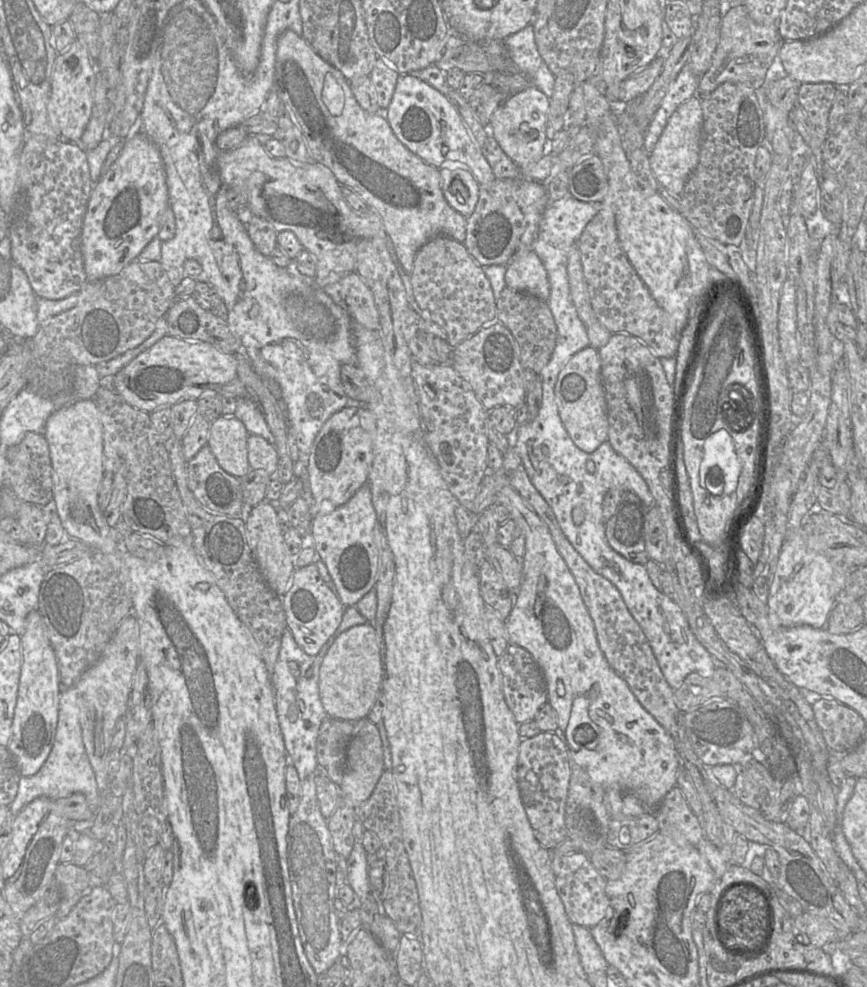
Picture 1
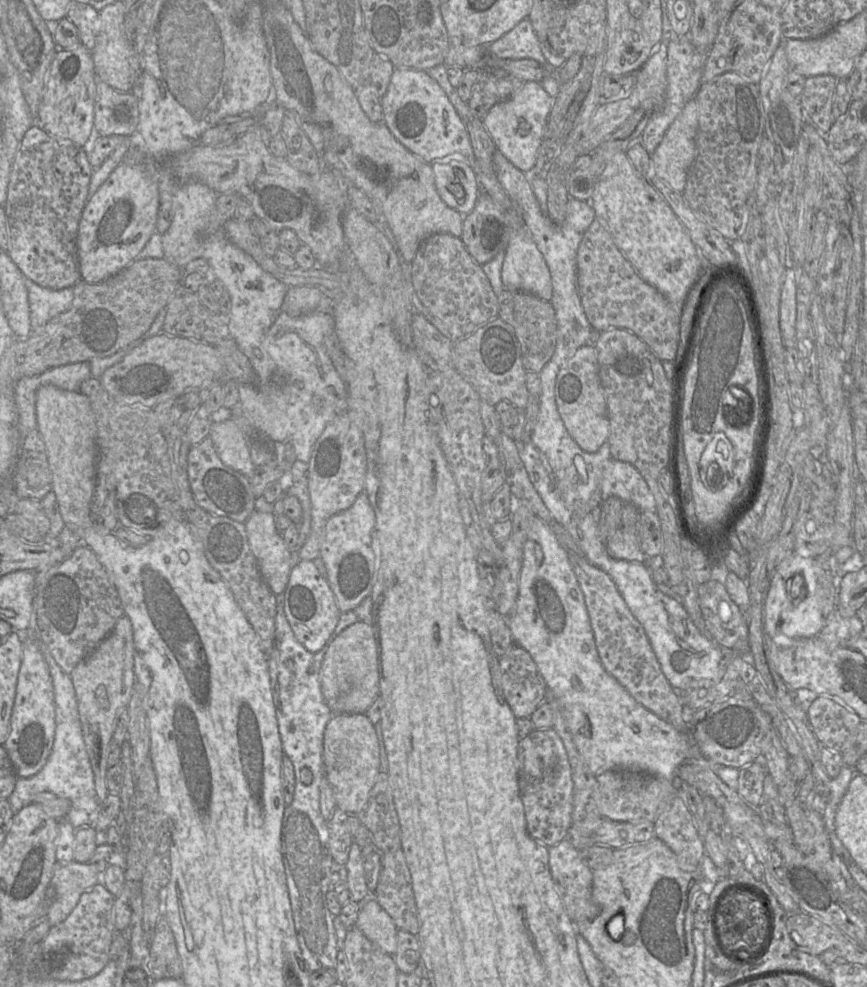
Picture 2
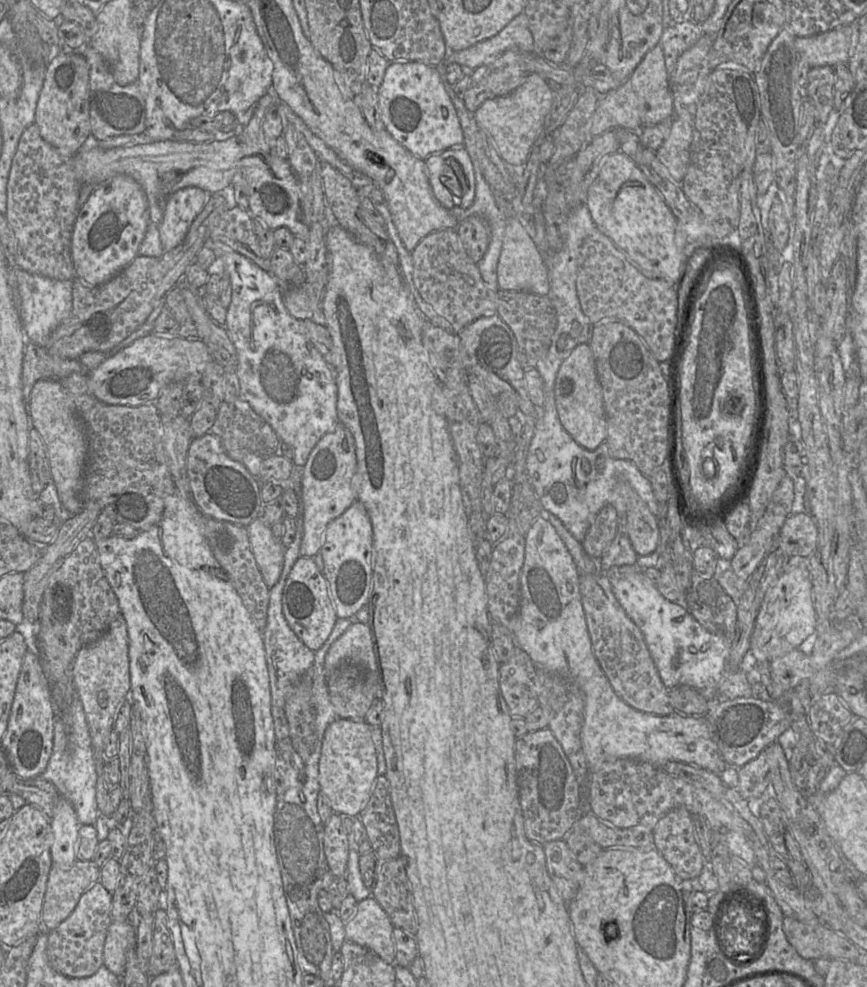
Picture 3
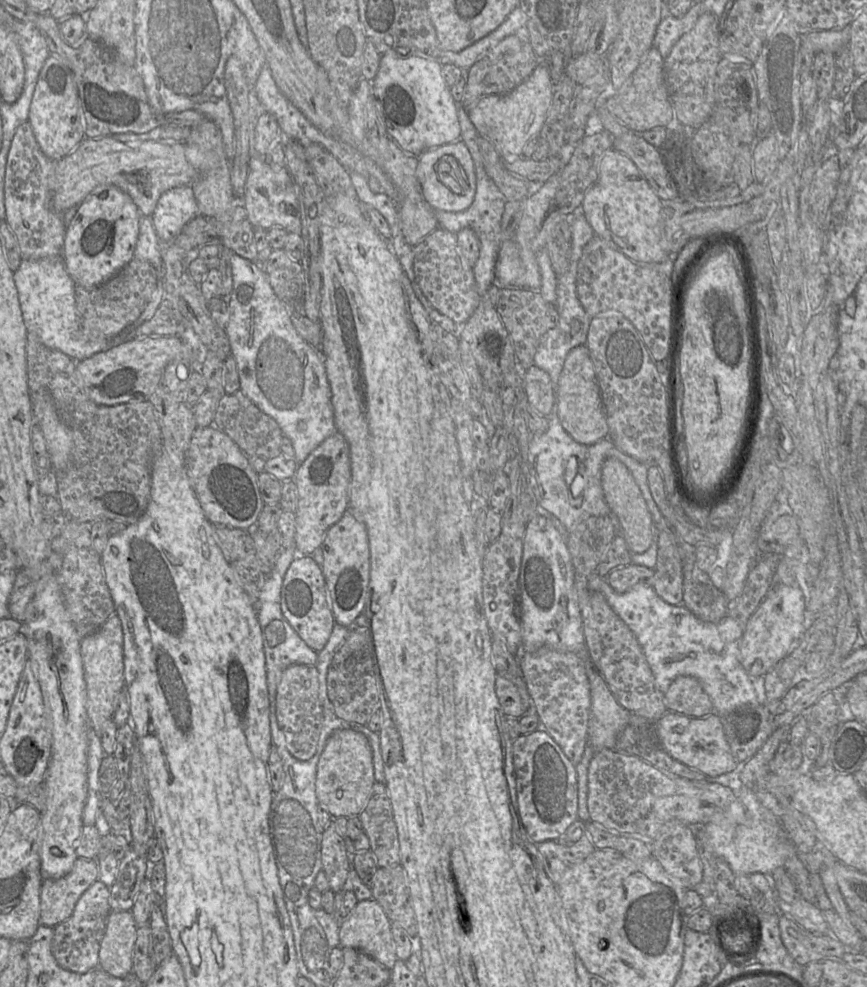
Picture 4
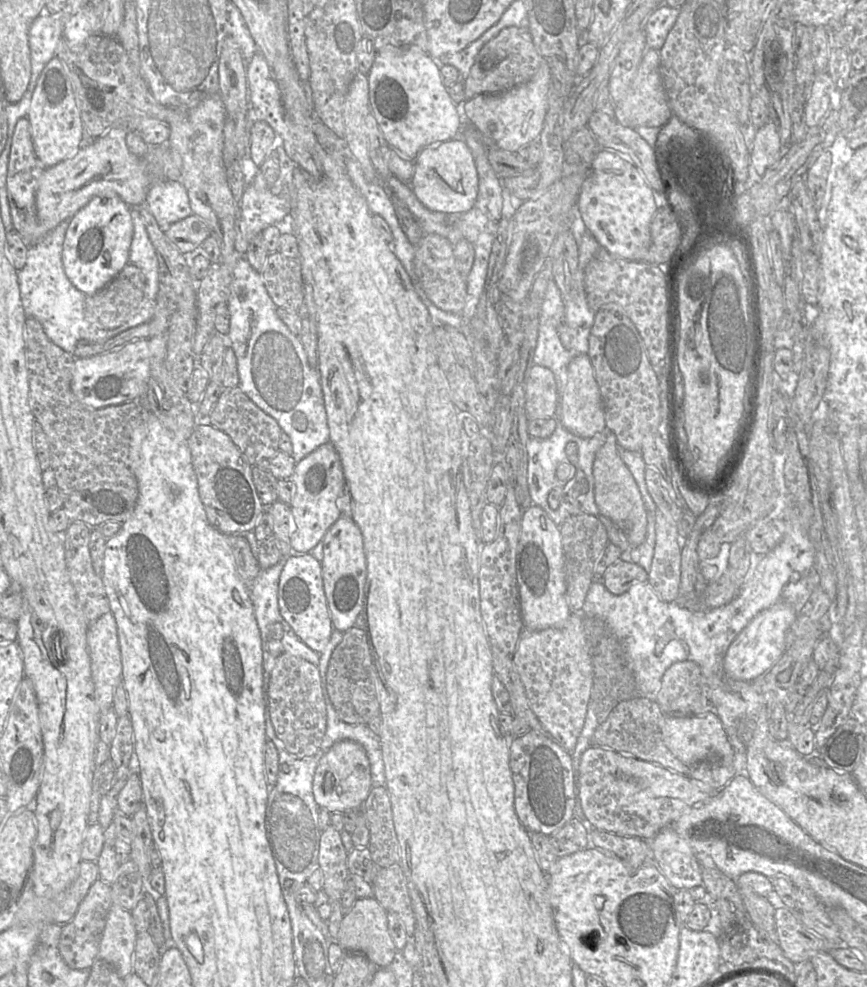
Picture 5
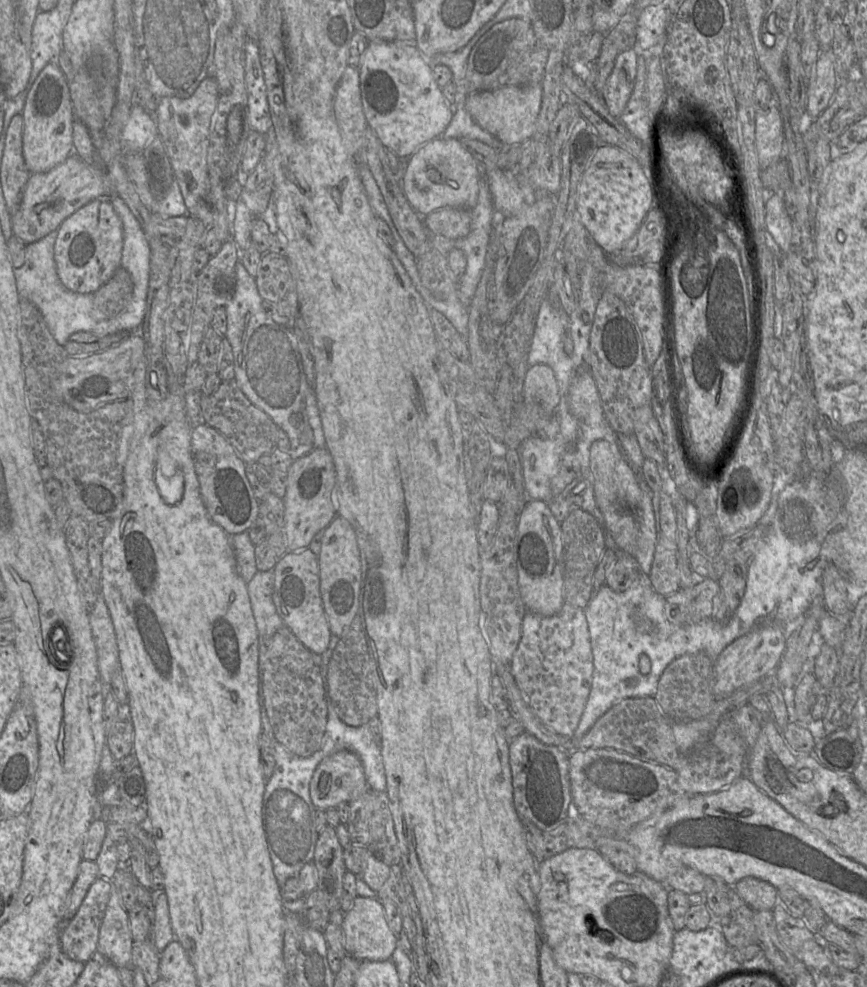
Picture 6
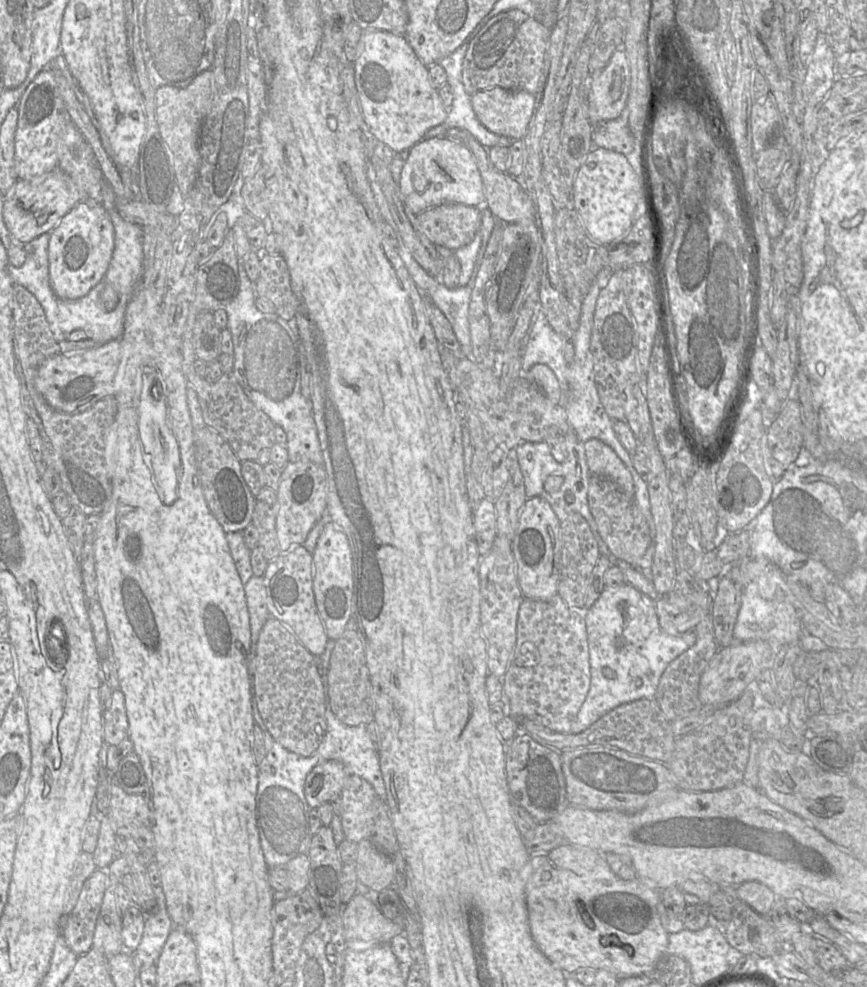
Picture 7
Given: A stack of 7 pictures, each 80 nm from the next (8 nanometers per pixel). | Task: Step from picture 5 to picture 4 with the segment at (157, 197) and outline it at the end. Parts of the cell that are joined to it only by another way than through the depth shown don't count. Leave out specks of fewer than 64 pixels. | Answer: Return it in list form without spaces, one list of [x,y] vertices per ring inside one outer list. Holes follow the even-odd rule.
[[[183,185],[161,195],[151,219],[159,239],[171,242],[197,214],[198,205],[193,189],[191,185]]]

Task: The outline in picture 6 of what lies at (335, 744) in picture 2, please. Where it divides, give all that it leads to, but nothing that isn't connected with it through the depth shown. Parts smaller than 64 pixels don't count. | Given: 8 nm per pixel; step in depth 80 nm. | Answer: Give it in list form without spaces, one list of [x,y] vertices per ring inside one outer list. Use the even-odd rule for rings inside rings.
[[[341,750],[324,758],[315,769],[309,784],[309,794],[316,809],[326,811],[371,790],[366,782],[359,757]]]

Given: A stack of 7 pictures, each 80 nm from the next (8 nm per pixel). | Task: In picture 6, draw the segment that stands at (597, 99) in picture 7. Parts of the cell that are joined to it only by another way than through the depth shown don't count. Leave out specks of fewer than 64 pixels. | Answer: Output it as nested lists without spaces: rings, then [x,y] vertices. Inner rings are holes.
[[[634,48],[620,52],[602,90],[601,97],[615,118],[623,113],[633,91],[639,54],[640,51]]]

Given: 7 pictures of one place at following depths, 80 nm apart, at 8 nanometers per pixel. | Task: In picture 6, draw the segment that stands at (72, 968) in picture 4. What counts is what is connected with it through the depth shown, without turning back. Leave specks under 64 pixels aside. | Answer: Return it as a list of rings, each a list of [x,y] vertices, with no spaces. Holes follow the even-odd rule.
[[[98,876],[74,917],[65,923],[60,934],[60,948],[69,959],[85,964],[95,954],[110,892],[110,880]]]

